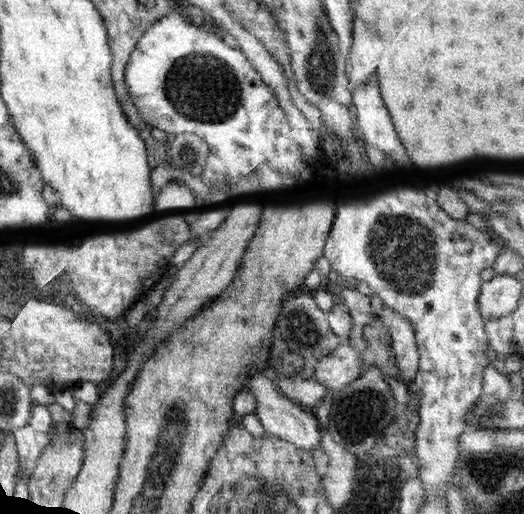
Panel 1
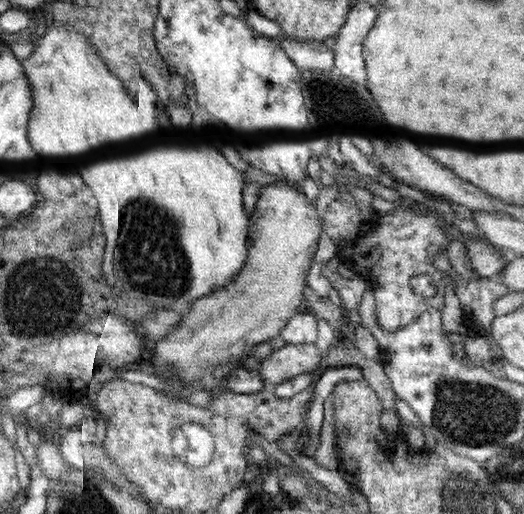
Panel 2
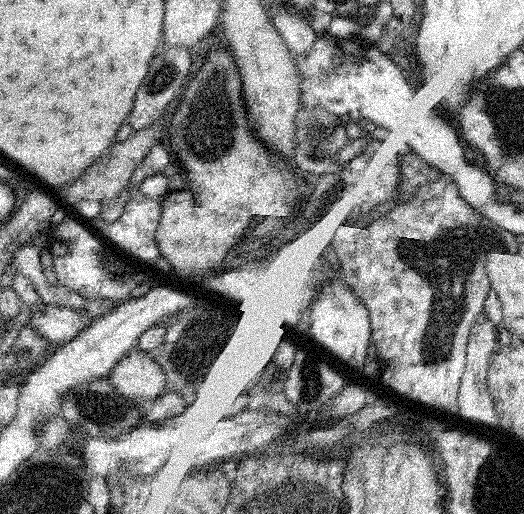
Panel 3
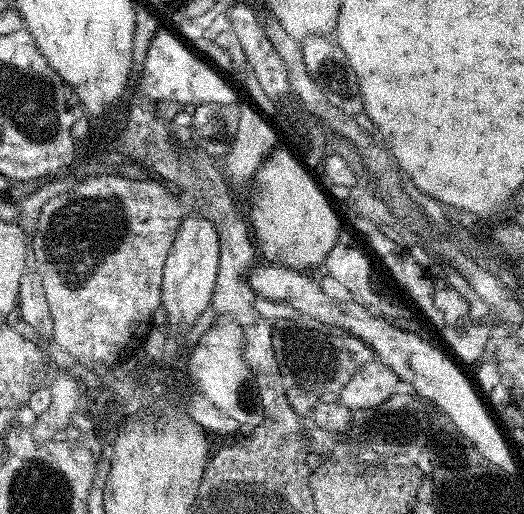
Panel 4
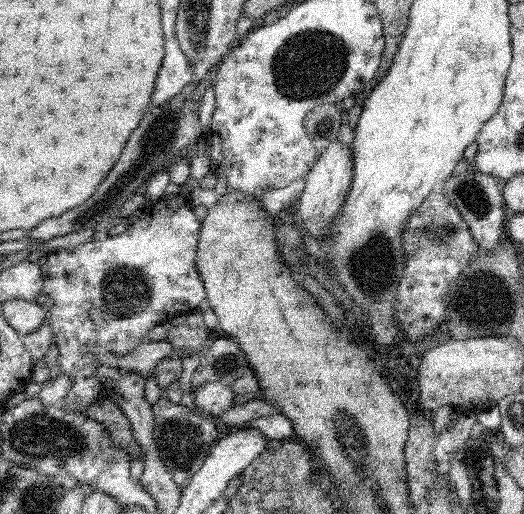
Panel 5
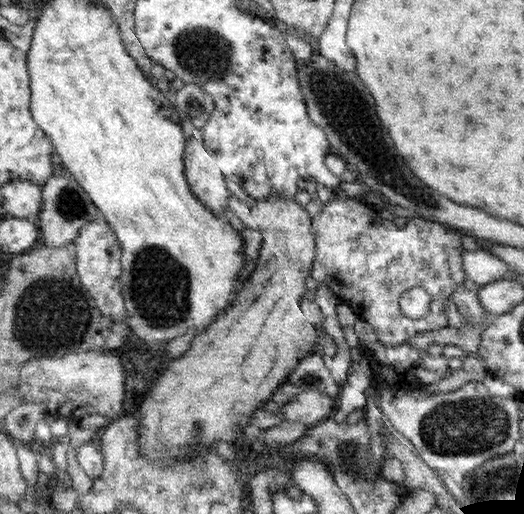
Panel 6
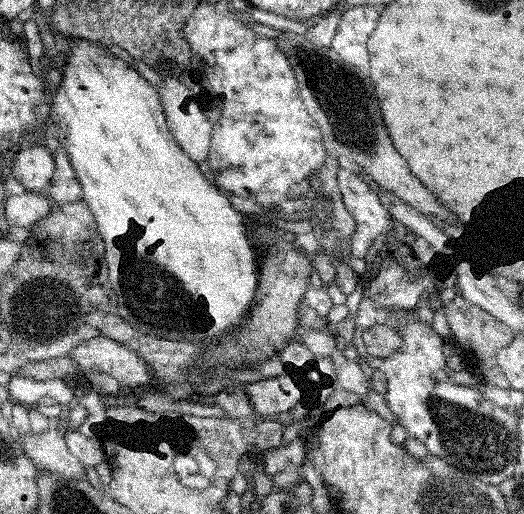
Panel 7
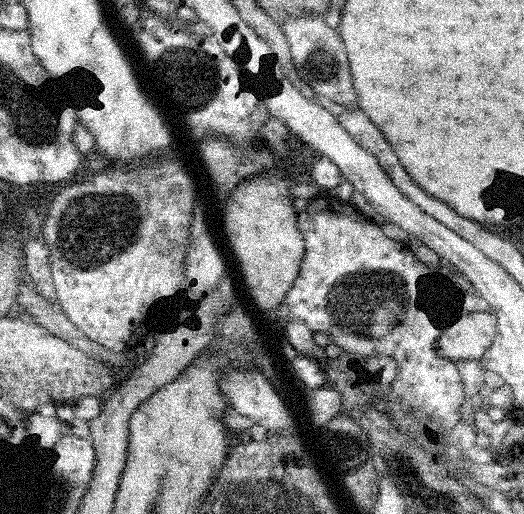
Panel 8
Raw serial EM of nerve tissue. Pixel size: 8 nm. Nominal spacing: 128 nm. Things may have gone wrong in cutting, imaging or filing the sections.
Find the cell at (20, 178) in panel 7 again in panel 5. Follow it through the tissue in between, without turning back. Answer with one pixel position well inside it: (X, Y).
(523, 192)

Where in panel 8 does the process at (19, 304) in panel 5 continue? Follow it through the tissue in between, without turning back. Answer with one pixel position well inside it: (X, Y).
(472, 337)

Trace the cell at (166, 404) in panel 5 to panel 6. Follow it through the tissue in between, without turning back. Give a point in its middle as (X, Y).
(348, 448)

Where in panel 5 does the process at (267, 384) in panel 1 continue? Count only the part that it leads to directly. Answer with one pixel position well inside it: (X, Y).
(227, 457)

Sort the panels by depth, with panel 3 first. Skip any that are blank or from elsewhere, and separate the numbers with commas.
3, 4, 8, 1, 5, 6, 2, 7

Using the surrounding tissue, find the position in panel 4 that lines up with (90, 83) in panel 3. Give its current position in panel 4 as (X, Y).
(414, 86)

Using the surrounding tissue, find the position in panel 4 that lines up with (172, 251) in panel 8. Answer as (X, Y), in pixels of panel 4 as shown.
(160, 256)

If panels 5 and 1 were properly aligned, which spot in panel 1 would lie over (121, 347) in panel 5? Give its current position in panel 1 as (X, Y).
(413, 319)

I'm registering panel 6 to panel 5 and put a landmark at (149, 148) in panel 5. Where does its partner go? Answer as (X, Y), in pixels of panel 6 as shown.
(364, 135)

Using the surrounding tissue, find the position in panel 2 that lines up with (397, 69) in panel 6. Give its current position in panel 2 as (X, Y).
(409, 92)

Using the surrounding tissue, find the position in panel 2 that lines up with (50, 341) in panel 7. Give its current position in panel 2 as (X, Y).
(48, 336)

